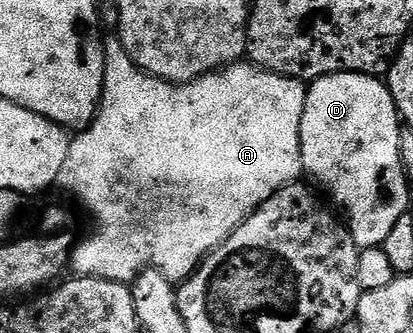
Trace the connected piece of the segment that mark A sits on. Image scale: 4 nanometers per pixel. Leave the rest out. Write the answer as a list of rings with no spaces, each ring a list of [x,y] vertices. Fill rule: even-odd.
[[[240,61],[231,64],[230,67],[221,71],[212,71],[209,75],[202,75],[199,79],[195,79],[192,83],[166,83],[163,79],[158,79],[153,77],[149,73],[145,73],[139,67],[132,66],[131,71],[126,71],[125,68],[119,67],[114,68],[113,73],[108,74],[107,81],[105,84],[105,90],[103,93],[103,100],[99,102],[99,111],[95,114],[95,119],[91,122],[89,127],[84,127],[78,132],[79,135],[70,140],[67,145],[67,156],[65,157],[65,165],[61,165],[61,173],[55,178],[55,187],[58,190],[63,190],[77,206],[83,207],[83,211],[87,214],[87,219],[91,222],[91,228],[87,231],[87,236],[83,240],[76,242],[74,244],[73,250],[70,255],[69,267],[70,270],[74,272],[76,276],[82,277],[84,279],[104,279],[105,281],[117,281],[118,283],[126,283],[128,285],[134,283],[135,279],[138,278],[139,274],[148,269],[154,269],[157,271],[163,271],[165,277],[169,277],[171,282],[178,285],[183,282],[184,279],[193,274],[197,268],[199,268],[200,263],[215,250],[219,244],[224,243],[228,237],[234,233],[239,226],[241,226],[244,221],[246,221],[247,216],[255,212],[263,202],[269,197],[273,197],[278,191],[283,187],[288,187],[290,183],[296,182],[304,174],[303,170],[303,158],[301,157],[301,137],[299,136],[299,130],[301,129],[301,117],[305,113],[305,101],[307,100],[307,87],[304,86],[300,80],[290,79],[284,75],[275,75],[271,71],[265,71],[261,67],[256,67],[247,61]]]

